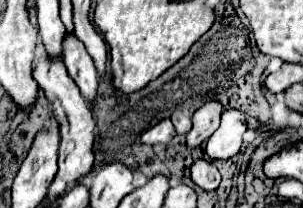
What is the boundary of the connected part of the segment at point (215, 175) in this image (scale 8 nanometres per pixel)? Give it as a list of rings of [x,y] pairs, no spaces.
[[[198,159],[192,165],[192,181],[202,189],[212,191],[212,189],[218,189],[218,185],[220,185],[220,173],[214,167],[214,163]]]

